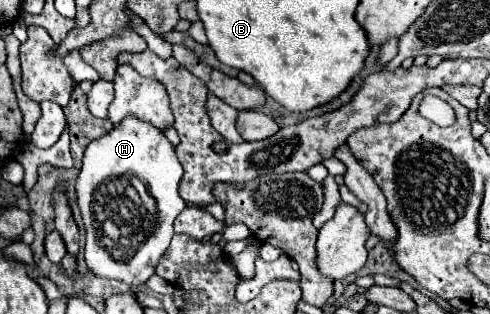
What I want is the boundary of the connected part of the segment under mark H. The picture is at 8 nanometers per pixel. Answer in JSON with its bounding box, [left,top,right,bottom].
[76,114,186,284]

